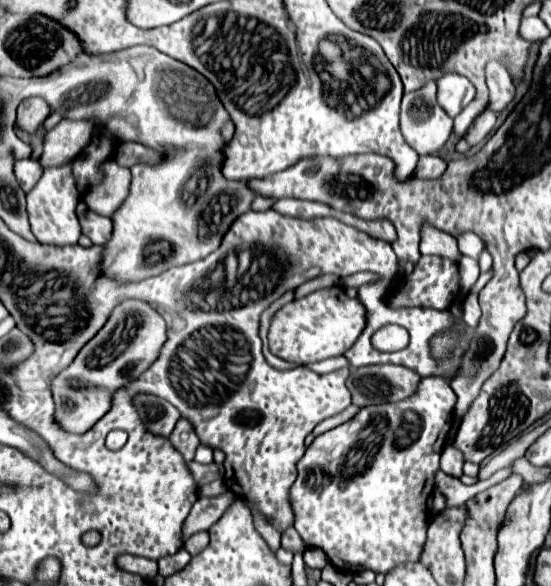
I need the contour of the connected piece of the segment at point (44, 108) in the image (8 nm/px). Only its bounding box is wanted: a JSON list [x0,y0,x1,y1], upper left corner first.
[16,98,50,132]

